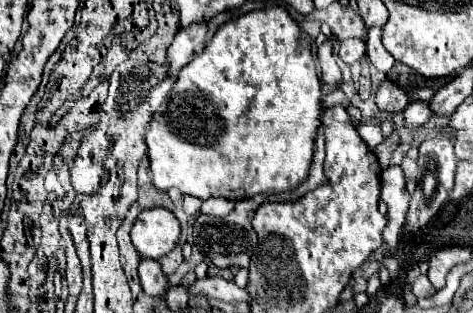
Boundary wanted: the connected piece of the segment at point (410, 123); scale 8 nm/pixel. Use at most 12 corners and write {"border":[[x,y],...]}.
{"border":[[427,101],[409,103],[407,127],[421,127],[431,119]]}

